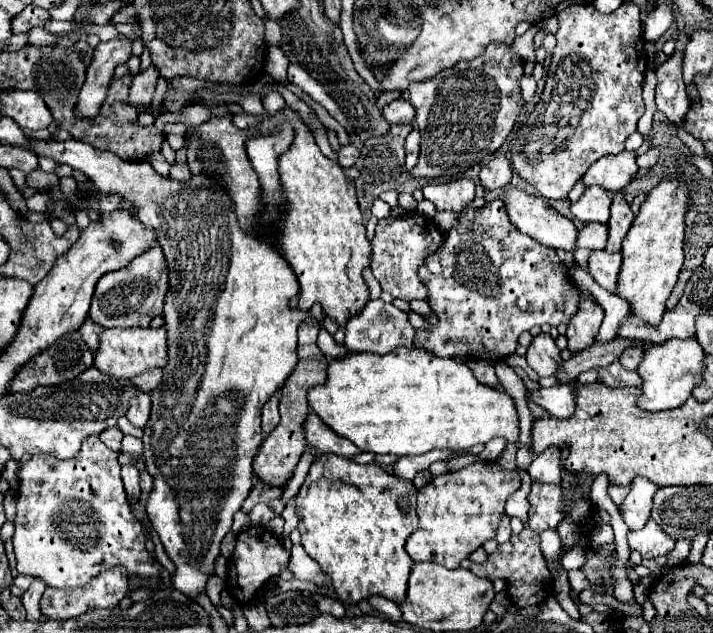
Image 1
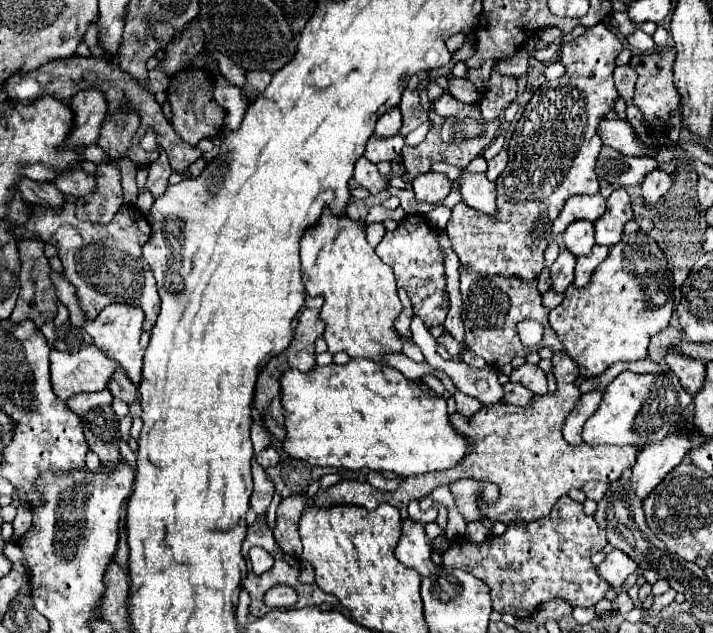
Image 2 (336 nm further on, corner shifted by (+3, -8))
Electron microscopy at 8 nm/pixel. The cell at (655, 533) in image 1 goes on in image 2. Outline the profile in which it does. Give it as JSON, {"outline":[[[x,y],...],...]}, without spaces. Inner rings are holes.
{"outline":[[[613,550],[611,554],[607,554],[607,558],[599,564],[597,570],[615,588],[615,586],[621,586],[629,574],[637,572],[637,564],[625,552]]]}

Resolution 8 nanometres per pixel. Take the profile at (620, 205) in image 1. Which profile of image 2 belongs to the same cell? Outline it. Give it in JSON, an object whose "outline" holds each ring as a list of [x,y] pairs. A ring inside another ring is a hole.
{"outline":[[[617,188],[607,198],[607,212],[595,222],[595,242],[615,246],[623,236],[623,226],[633,218],[630,197],[624,188]]]}

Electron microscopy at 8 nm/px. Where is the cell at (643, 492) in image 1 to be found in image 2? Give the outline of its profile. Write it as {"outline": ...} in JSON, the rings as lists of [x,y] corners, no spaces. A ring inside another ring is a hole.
{"outline":[[[671,432],[661,442],[645,446],[645,450],[639,452],[631,474],[631,486],[637,498],[645,500],[651,494],[653,486],[659,486],[665,474],[677,468],[685,452],[689,452],[691,448],[691,440],[681,432]]]}

